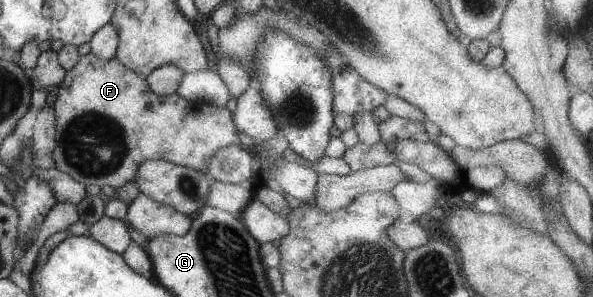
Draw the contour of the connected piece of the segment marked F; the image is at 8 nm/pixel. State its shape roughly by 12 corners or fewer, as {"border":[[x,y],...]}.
{"border":[[115,56],[65,73],[55,168],[115,190],[139,163],[206,172],[225,106],[155,95]]}

